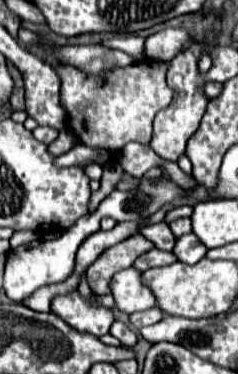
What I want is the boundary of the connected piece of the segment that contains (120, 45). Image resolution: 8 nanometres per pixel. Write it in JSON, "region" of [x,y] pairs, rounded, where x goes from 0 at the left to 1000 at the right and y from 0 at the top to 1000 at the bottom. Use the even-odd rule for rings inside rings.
{"region":[[[538,96],[538,102],[471,102],[471,107],[437,107],[429,123],[513,134],[513,139],[546,144],[563,166],[605,166],[605,160],[613,160],[613,150],[605,150],[605,102],[588,102],[588,96]]]}

